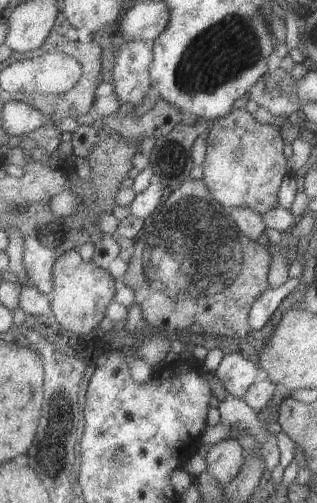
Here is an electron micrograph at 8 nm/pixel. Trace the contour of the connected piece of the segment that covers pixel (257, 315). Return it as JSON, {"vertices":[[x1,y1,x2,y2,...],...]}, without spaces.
{"vertices":[[288,278,281,286,271,288,267,287,251,305,248,312,248,323,250,330,258,330,263,326,279,303,295,286,299,284,298,278]]}

